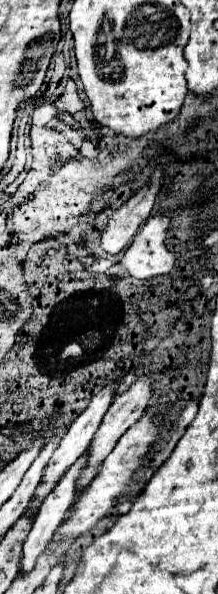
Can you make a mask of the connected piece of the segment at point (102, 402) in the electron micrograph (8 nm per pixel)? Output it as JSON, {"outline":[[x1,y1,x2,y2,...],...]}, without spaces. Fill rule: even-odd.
{"outline":[[112,381,112,383,110,383,108,387,104,387,98,395,94,395,92,401,90,401,90,405,88,405,88,409,86,409,86,411,84,411,84,413,82,413,82,415,70,425,70,429,68,429,66,435,62,437,62,441,60,441,58,449,54,451,54,455,50,457,50,461,48,461,44,473,42,473,42,479,40,479,36,491,34,491,34,497,32,497,30,505,28,505,28,509,32,511,32,515,38,513,42,501,52,493,52,489,54,489,56,483,66,475,66,471,70,469,70,465,74,465,74,461,86,453,86,449,88,449,88,445,90,445,90,441,92,441,92,437,94,437,94,433,96,433,96,429,98,429,98,425,100,425,104,413,106,413,106,409,108,409,110,403,112,403,112,397,114,397,112,391,114,391,114,387,116,387,116,381]]}

